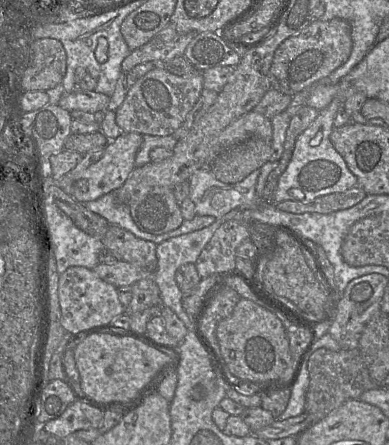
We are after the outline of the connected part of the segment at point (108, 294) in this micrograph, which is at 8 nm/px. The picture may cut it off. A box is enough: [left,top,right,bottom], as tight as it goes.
[57,266,125,336]

